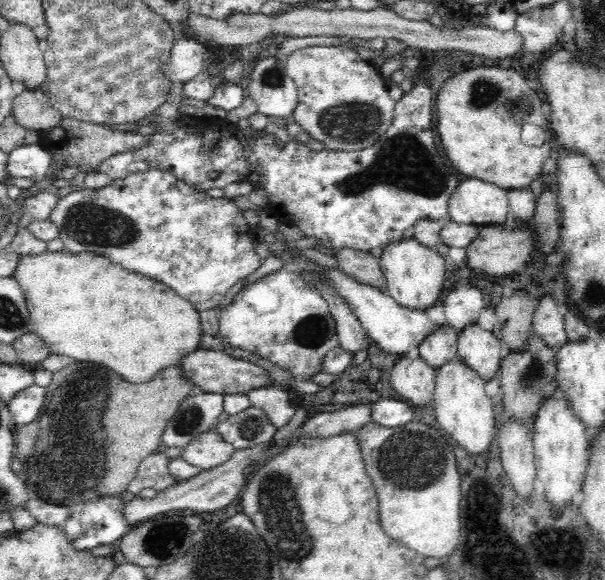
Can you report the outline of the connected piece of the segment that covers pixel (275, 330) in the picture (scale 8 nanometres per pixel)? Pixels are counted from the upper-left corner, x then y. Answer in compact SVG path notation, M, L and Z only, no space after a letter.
M286 268L245 285L219 316L217 335L225 343L259 353L297 379L309 379L322 371L323 355L338 346L336 323L327 301L297 272Z

